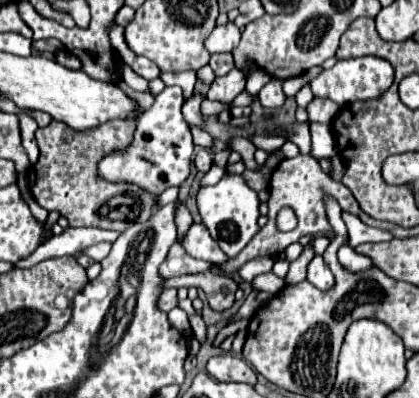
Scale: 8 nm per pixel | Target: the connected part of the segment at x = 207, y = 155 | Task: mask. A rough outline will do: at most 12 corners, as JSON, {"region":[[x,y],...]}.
{"region":[[199,150],[195,166],[203,174],[209,172],[213,162],[211,152]]}

